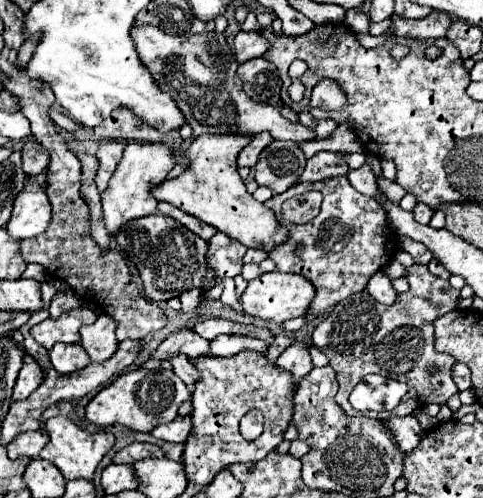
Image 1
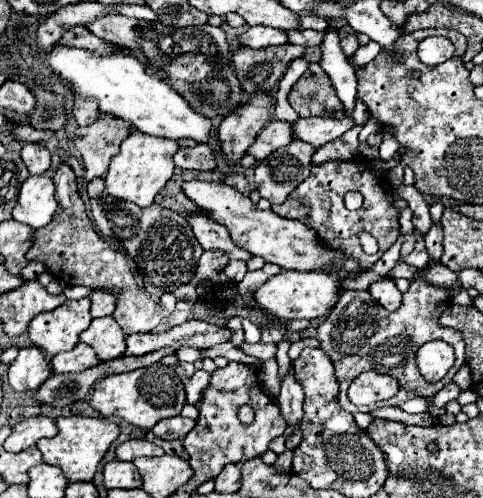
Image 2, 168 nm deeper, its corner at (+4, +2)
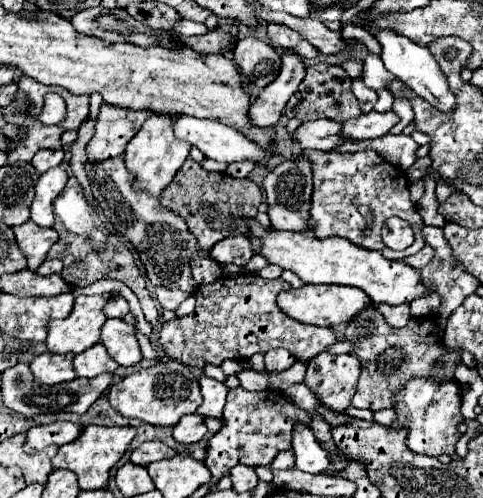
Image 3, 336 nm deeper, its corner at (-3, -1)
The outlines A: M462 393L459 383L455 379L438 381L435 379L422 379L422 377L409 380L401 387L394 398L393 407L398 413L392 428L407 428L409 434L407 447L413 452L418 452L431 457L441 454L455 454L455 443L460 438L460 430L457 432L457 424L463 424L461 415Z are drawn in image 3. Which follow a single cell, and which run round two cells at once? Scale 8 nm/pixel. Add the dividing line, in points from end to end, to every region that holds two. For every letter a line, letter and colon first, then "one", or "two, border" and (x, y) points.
A: one

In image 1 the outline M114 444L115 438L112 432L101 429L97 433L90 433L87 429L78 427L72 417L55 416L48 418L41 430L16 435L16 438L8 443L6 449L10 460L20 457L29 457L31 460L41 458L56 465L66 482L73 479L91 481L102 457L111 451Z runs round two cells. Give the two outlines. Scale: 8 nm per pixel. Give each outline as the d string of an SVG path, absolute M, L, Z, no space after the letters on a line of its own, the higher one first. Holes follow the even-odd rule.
M69 416L48 418L42 425L42 429L48 434L49 439L46 447L40 452L39 458L56 465L66 482L73 479L91 481L102 457L109 453L115 444L112 432L101 429L97 433L90 433L87 429L78 427Z
M43 429L20 433L6 446L8 457L10 460L16 460L20 457L37 459L40 452L48 444L48 439L48 434Z

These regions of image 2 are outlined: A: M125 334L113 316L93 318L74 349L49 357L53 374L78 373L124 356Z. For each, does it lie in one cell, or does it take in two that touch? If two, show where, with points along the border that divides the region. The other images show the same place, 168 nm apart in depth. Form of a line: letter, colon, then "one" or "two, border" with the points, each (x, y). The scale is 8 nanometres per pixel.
A: two, border (79, 342), (83, 341), (86, 343), (101, 361)

